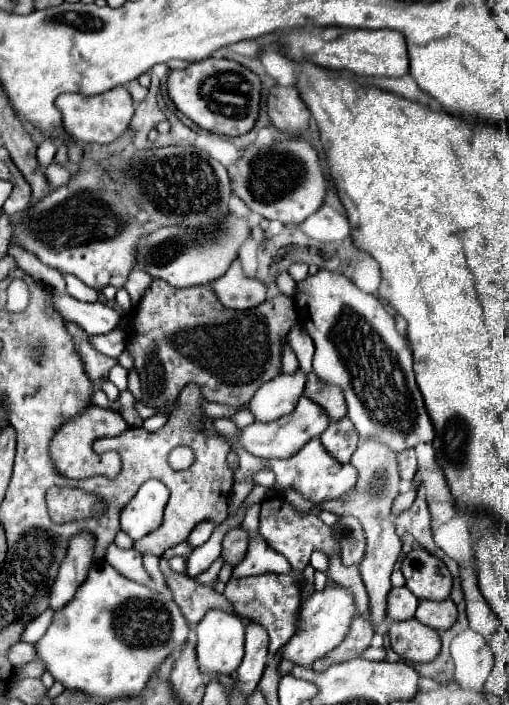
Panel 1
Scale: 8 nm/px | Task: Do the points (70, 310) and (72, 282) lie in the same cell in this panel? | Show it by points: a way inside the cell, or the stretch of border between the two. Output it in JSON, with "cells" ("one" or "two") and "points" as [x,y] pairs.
{"cells":"two","points":[[65,293],[72,295],[73,297],[76,297],[77,299],[80,299],[84,302],[94,303],[95,301],[98,301]]}

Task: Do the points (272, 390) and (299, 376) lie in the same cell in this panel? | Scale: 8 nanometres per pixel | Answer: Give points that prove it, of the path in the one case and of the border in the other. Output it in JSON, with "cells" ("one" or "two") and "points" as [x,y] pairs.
{"cells":"one","points":[[281,390]]}

